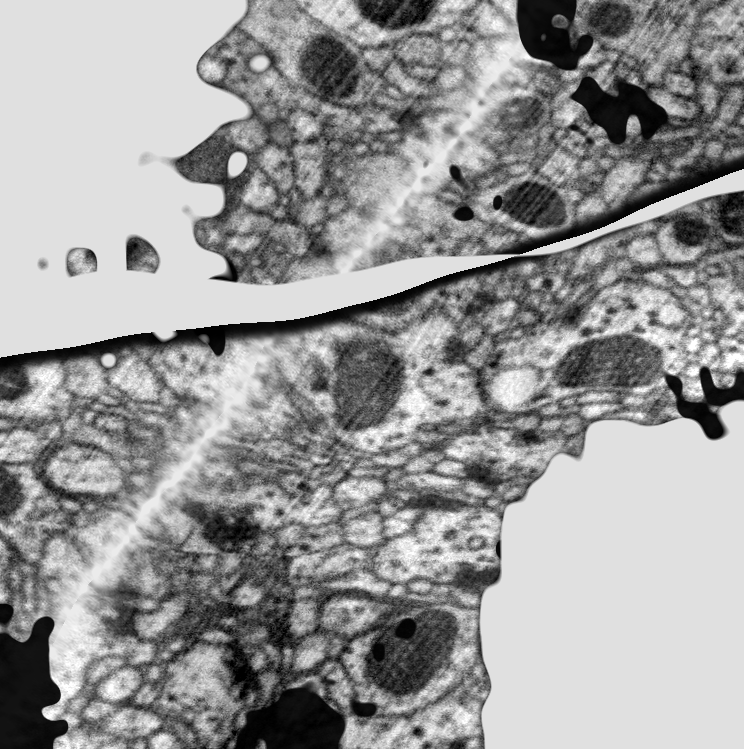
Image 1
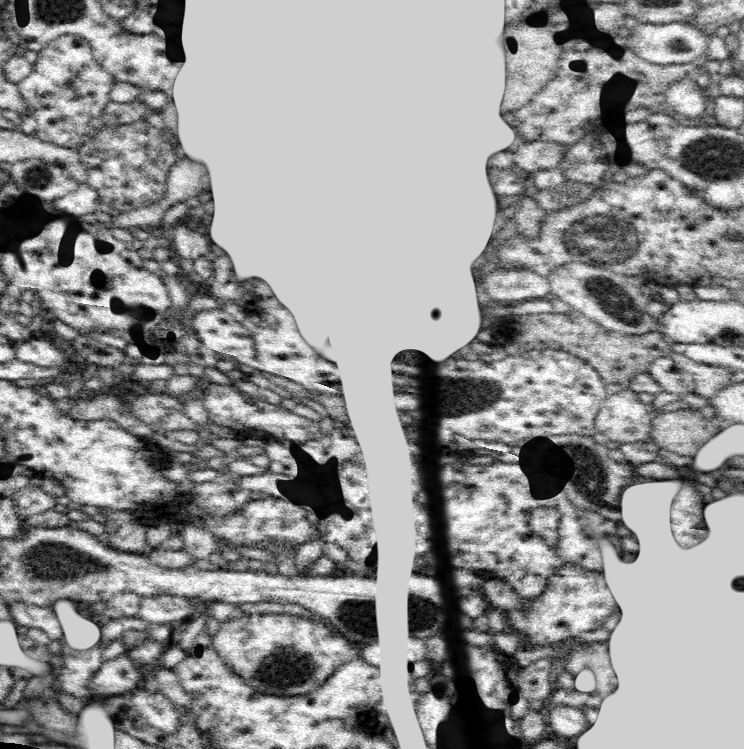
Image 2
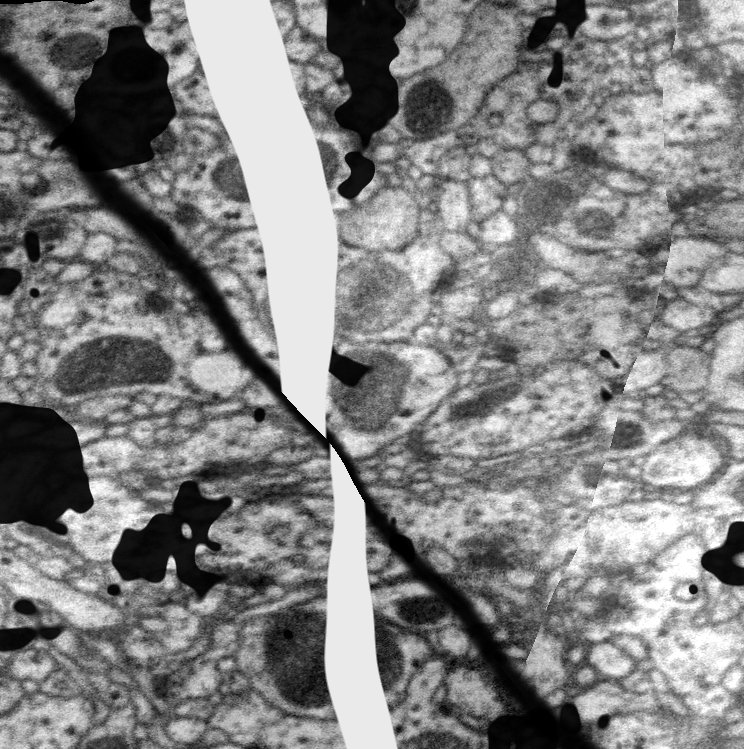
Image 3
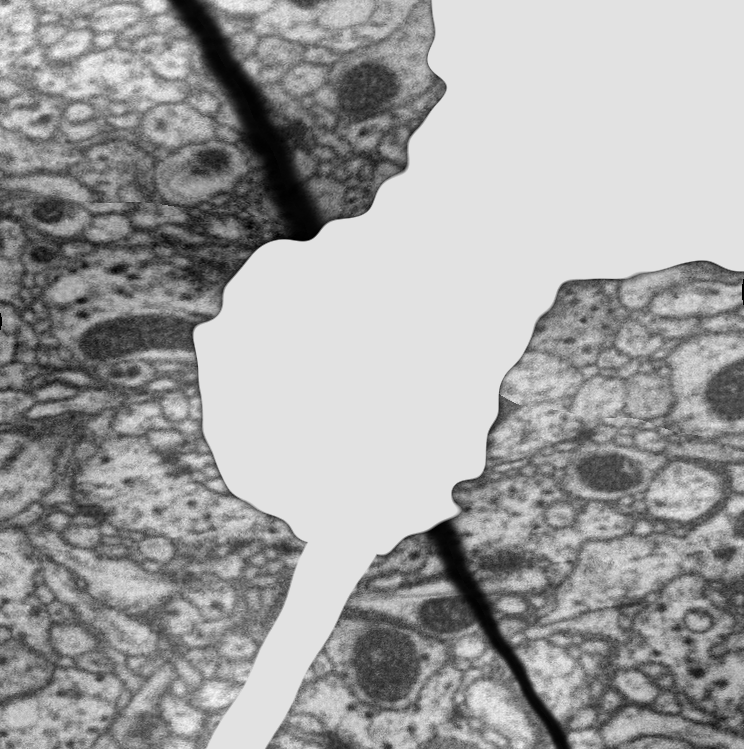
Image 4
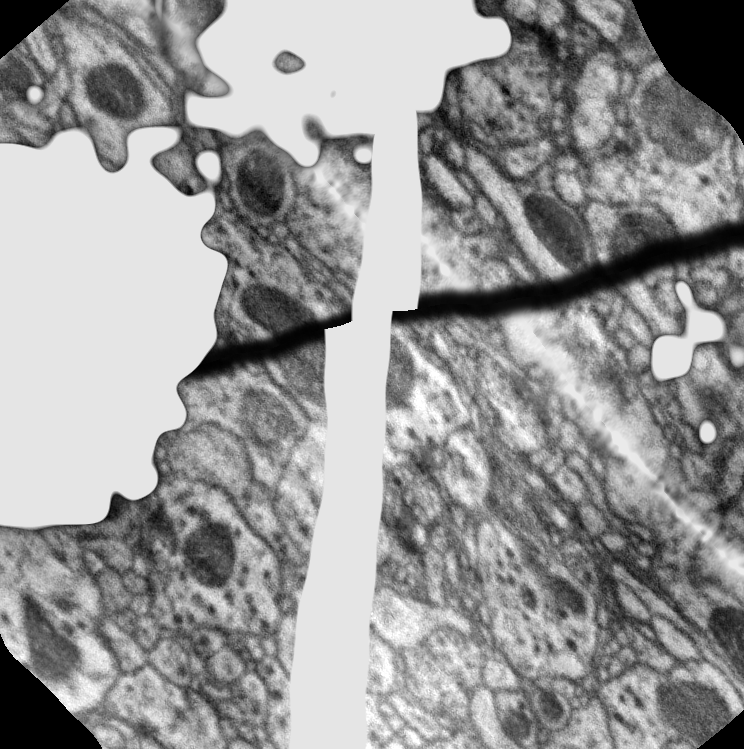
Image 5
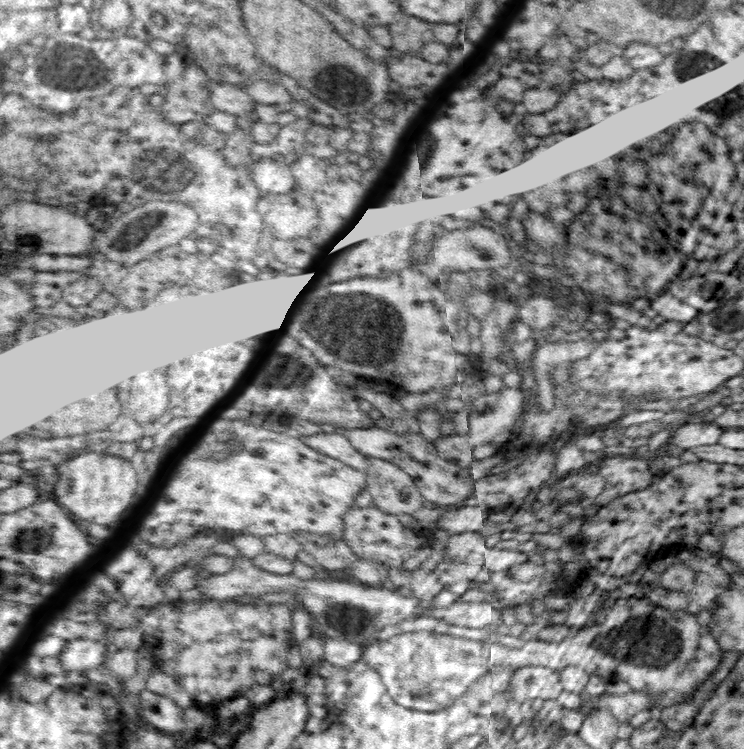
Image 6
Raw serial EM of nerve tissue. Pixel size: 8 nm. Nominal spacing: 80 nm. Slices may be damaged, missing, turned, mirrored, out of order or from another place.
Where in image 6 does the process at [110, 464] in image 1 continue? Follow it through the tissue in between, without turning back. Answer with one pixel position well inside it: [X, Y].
[95, 487]

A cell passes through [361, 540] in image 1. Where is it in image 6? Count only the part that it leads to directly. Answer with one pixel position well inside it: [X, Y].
[391, 489]

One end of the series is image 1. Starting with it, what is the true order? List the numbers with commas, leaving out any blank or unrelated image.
1, 3, 4, 5, 2, 6

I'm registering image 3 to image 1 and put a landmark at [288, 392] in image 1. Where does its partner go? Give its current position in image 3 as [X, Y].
[443, 411]

